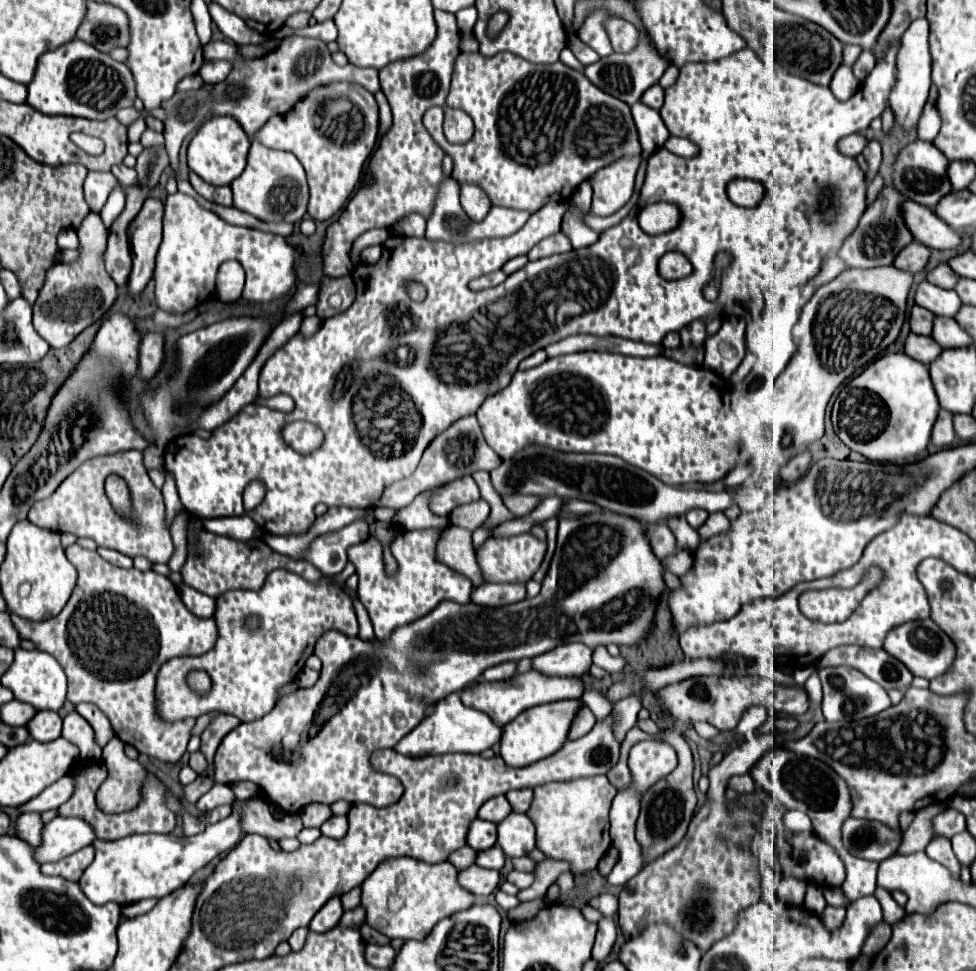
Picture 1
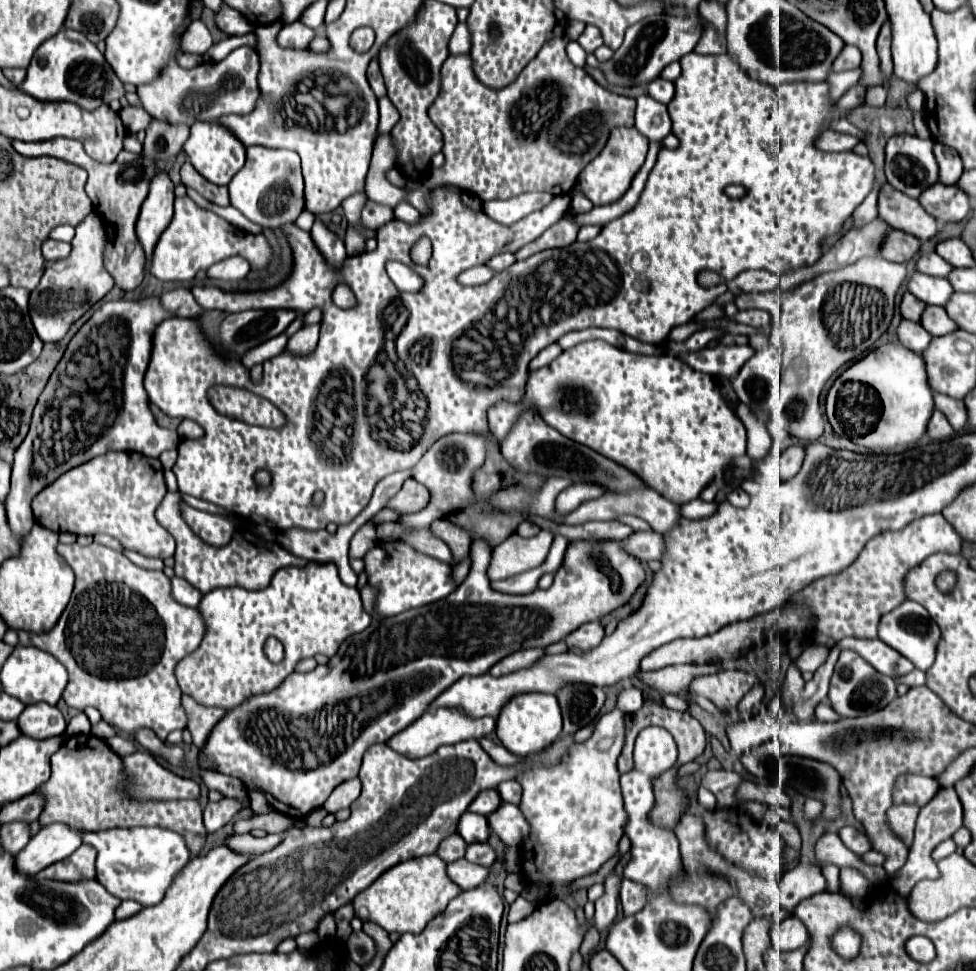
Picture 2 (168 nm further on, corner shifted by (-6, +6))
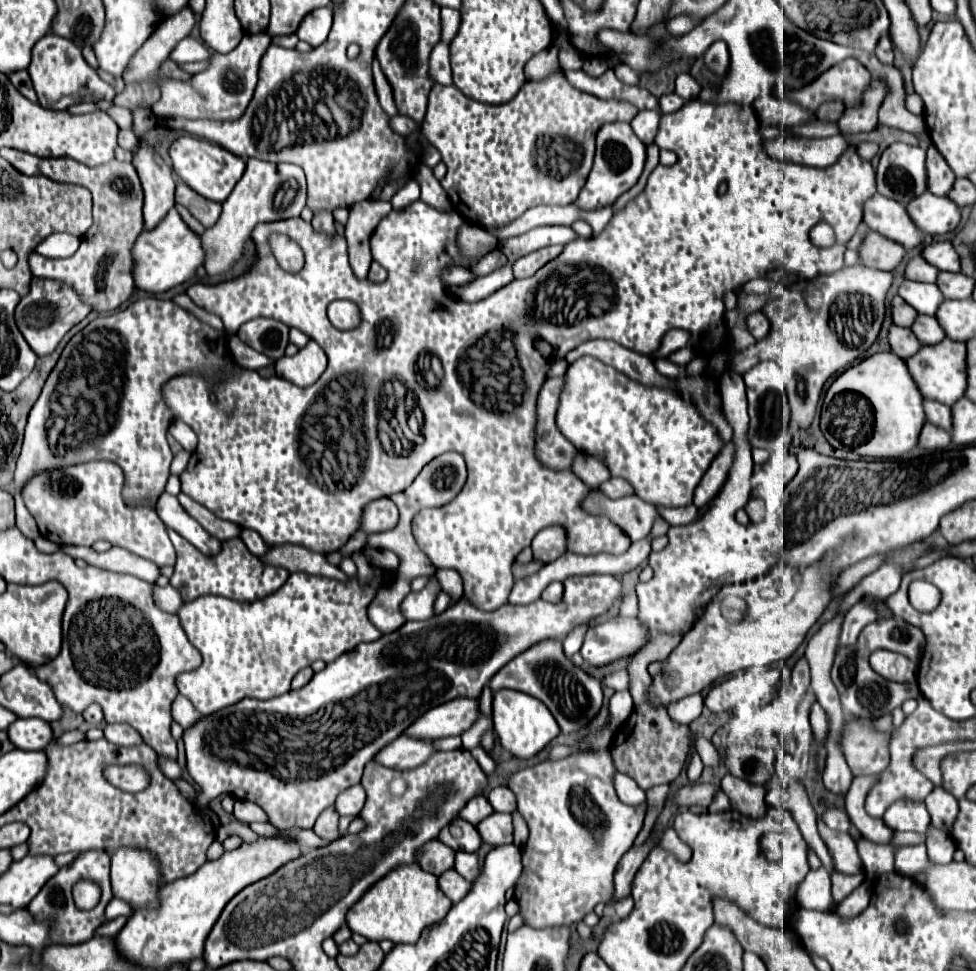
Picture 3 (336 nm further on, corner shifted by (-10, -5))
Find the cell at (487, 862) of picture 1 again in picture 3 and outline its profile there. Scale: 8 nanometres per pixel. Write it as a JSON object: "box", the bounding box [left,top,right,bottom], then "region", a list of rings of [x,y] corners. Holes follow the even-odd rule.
{"box":[454,852,480,882],"region":[[[456,852],[456,856],[454,856],[454,870],[462,878],[466,878],[468,882],[474,882],[474,878],[480,874],[478,856],[476,854],[468,854],[468,852]]]}

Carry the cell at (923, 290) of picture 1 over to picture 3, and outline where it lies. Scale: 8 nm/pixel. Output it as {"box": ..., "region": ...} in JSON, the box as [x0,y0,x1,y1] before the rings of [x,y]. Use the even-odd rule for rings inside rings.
{"box":[898,280,944,316],"region":[[[904,280],[898,288],[898,294],[918,314],[928,314],[928,316],[934,316],[938,306],[944,300],[944,296],[936,284],[924,284],[924,282],[912,282],[912,280]]]}

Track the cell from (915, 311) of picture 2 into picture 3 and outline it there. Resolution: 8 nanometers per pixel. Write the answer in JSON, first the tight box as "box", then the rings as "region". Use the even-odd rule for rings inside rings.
{"box":[892,296,918,328],"region":[[[894,296],[892,298],[892,322],[896,326],[910,328],[916,316],[918,316],[916,310],[912,310],[912,306],[908,306],[900,296]]]}

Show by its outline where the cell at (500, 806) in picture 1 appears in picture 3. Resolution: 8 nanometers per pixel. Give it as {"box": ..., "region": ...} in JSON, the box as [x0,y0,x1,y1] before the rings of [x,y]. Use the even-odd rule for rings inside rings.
{"box":[460,796,494,824],"region":[[[474,796],[464,808],[462,808],[462,812],[460,812],[460,816],[466,820],[466,822],[470,822],[470,824],[478,824],[478,822],[482,822],[486,816],[490,816],[494,810],[492,810],[492,806],[490,806],[490,802],[486,800],[486,796]]]}

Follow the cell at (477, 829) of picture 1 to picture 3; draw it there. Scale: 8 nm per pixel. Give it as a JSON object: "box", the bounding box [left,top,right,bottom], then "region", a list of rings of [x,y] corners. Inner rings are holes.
{"box":[438,818,482,852],"region":[[[456,818],[454,822],[450,822],[450,826],[444,826],[438,840],[448,844],[454,852],[476,852],[482,844],[478,830],[462,818]]]}

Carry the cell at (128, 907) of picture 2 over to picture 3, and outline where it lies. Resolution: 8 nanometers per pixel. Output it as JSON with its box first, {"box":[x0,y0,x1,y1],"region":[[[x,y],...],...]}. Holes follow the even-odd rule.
{"box":[94,918,128,938],"region":[[[114,918],[114,922],[104,922],[102,926],[98,926],[98,930],[94,932],[94,934],[98,934],[98,936],[108,936],[108,938],[114,938],[120,930],[122,930],[122,926],[126,924],[126,920],[128,918]]]}

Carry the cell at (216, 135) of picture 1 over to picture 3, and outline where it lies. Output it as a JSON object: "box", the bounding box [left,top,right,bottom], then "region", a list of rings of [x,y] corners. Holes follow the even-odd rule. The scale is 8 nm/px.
{"box":[168,136,244,202],"region":[[[178,136],[170,148],[168,148],[170,160],[172,160],[172,168],[174,172],[182,178],[182,182],[186,186],[190,186],[192,190],[196,190],[196,194],[212,200],[212,202],[224,202],[232,188],[236,186],[236,182],[242,178],[244,174],[244,160],[240,156],[234,156],[232,152],[224,150],[218,144],[212,144],[208,140],[200,140],[196,136]]]}

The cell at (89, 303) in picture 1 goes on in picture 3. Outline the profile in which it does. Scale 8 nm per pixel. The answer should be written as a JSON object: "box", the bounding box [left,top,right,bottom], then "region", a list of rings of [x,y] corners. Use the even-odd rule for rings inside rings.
{"box":[14,278,90,356],"region":[[[32,278],[30,292],[20,298],[18,310],[14,312],[14,318],[18,322],[18,330],[22,330],[22,336],[32,346],[32,350],[38,356],[46,356],[46,354],[52,354],[56,350],[62,336],[72,326],[76,326],[82,318],[86,318],[88,312],[90,312],[90,308],[78,298],[78,294],[72,288],[58,284],[54,280]]]}

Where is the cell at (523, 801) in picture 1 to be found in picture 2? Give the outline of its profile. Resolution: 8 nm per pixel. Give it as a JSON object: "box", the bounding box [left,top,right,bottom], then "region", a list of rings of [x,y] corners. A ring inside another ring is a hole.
{"box":[498,781,522,805],"region":[[[504,781],[498,785],[498,793],[500,793],[502,801],[518,805],[522,799],[522,785],[518,781]]]}

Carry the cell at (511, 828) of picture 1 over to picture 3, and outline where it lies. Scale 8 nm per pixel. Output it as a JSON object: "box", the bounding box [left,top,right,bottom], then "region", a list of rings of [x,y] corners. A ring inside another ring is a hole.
{"box":[476,812,512,846],"region":[[[492,812],[488,818],[484,818],[476,830],[480,832],[480,838],[492,846],[510,844],[512,842],[512,816],[502,812]]]}

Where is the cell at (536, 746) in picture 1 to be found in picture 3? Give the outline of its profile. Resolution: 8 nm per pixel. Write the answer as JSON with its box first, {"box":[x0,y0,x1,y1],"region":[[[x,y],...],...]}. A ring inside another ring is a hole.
{"box":[492,690,560,758],"region":[[[496,690],[492,698],[492,720],[494,720],[494,732],[498,734],[500,744],[518,758],[532,758],[536,756],[552,738],[560,734],[560,728],[550,714],[550,710],[534,696],[528,696],[518,690]]]}

